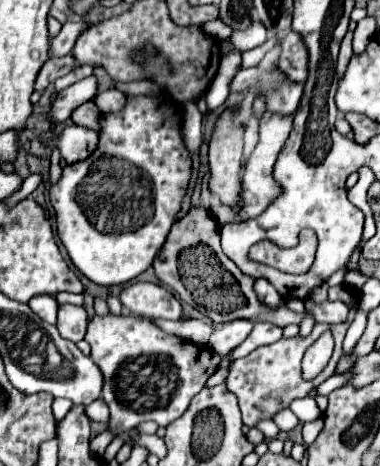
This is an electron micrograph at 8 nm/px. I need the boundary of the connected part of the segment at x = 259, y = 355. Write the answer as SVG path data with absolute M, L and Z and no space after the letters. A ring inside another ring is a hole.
M350 309L349 316L346 322L342 324L316 324L312 334L308 338L282 338L274 344L268 344L268 346L260 346L256 350L252 350L246 358L238 358L232 362L232 368L230 368L230 374L226 378L226 386L232 394L236 394L238 398L238 404L240 404L240 410L242 410L242 420L246 424L250 422L258 422L262 418L270 420L276 412L280 412L282 408L288 408L288 404L296 398L304 398L308 396L308 392L322 384L328 376L334 374L334 366L343 355L343 340L348 326L352 322L356 311ZM324 330L332 330L334 334L334 340L336 340L336 346L334 346L334 354L332 354L332 366L326 366L326 370L322 370L314 380L304 380L302 378L302 370L300 370L300 362L302 362L302 356L306 352L306 348L324 332Z

